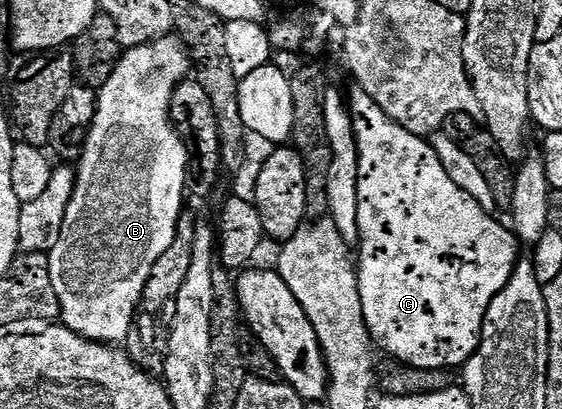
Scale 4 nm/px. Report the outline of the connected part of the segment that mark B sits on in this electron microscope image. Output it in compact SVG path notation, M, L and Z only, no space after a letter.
M167 34L153 40L151 44L141 44L135 48L125 49L122 57L118 59L118 65L112 70L112 78L108 78L108 82L104 82L104 86L97 89L98 109L96 110L96 118L90 127L86 144L81 150L80 159L77 161L79 164L76 164L74 193L68 202L68 210L64 214L64 226L60 230L60 238L54 249L48 254L50 257L50 277L52 278L52 286L56 290L61 323L65 327L71 328L76 335L84 337L85 340L111 346L121 345L125 341L126 335L133 329L134 316L138 312L138 303L144 294L144 286L148 286L152 266L156 266L160 254L164 254L176 238L178 220L184 211L182 191L188 188L188 149L183 133L175 128L174 122L170 118L170 103L174 97L174 91L182 85L183 80L191 75L191 72L192 60L182 40Z

